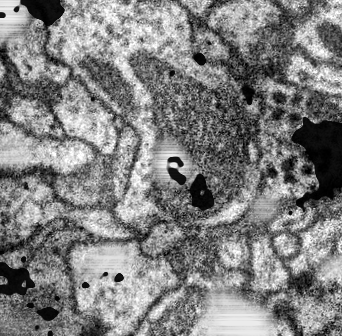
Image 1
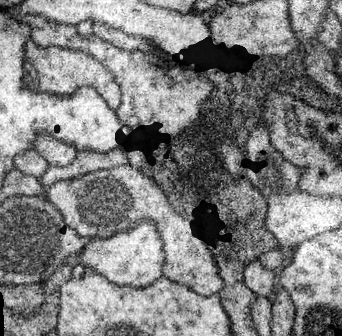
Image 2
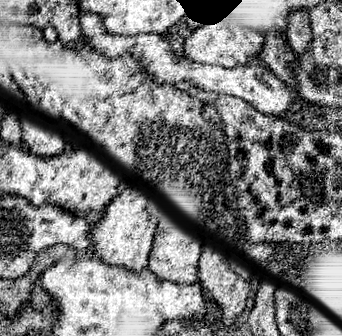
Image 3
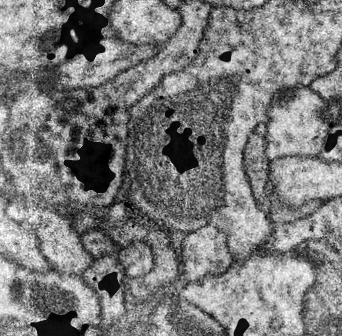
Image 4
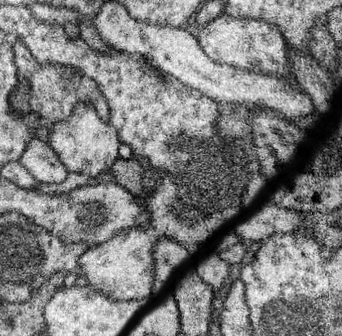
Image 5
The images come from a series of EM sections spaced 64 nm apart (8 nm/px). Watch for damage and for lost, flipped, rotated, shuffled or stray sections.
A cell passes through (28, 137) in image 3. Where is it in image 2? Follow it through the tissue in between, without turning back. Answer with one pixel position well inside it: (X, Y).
(57, 154)

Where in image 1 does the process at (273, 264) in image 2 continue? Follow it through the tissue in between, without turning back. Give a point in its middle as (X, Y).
(285, 245)

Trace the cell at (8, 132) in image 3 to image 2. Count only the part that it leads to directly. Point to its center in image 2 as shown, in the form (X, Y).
(30, 163)

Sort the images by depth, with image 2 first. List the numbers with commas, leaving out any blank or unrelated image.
2, 5, 3, 4, 1

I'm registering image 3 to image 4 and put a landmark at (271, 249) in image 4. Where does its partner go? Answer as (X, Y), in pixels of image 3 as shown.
(104, 249)

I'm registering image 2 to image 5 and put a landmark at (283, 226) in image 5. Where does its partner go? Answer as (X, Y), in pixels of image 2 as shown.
(323, 224)

